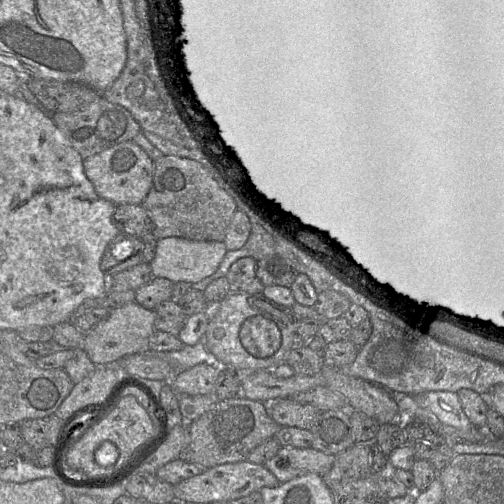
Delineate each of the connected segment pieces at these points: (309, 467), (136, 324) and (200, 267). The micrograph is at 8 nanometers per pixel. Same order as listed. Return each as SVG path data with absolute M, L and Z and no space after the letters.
M282 446L263 466L277 478L279 483L285 483L306 473L324 476L332 468L334 460L335 455L328 455L312 447Z
M136 302L110 309L108 315L85 334L84 351L96 366L120 362L127 356L150 351L148 341L155 331L155 318L153 310L146 309Z
M167 237L157 240L155 257L150 267L154 277L166 278L172 283L197 283L216 272L227 251L224 242Z

